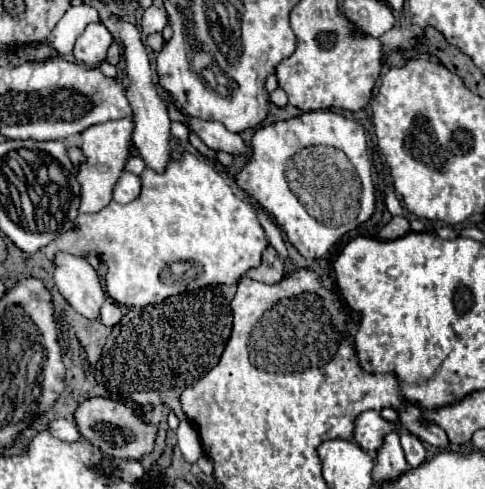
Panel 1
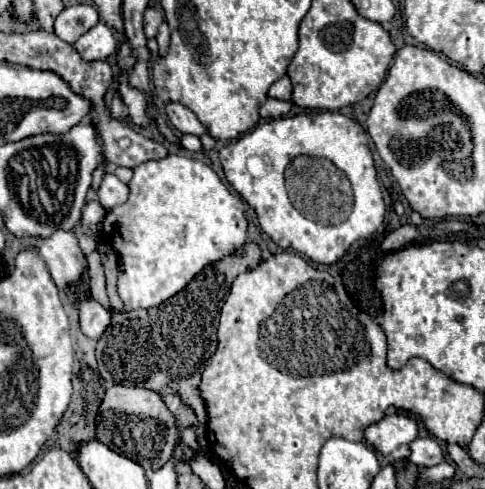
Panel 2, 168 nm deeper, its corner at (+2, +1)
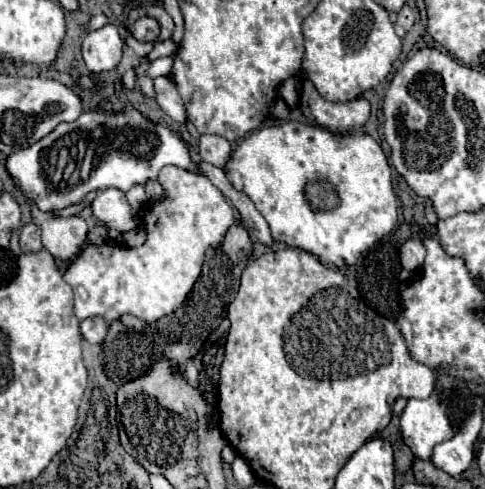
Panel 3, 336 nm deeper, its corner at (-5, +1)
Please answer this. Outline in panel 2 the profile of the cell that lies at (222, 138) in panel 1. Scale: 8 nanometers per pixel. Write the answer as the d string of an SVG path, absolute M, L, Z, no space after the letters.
M168 102L166 104L166 114L168 114L168 120L172 122L174 128L178 128L182 134L194 134L194 136L200 136L206 132L206 126L202 126L196 118L196 114L188 108L184 108L182 104L172 104Z

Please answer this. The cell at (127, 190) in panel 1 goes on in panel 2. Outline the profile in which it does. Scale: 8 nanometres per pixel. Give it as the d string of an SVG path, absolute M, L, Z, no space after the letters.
M112 172L104 174L102 184L98 188L98 202L106 212L118 204L124 204L128 200L128 194L130 194L130 188L122 184Z

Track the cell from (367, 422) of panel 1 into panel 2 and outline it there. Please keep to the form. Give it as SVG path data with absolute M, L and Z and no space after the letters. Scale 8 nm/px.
M408 414L384 416L378 424L368 426L366 430L366 442L372 444L384 456L390 454L394 460L408 458L410 442L416 438L418 438L418 424Z

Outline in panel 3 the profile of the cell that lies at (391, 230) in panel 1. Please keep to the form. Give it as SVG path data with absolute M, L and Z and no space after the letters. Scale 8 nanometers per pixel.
M409 238L399 248L399 262L407 270L417 270L425 260L427 248L421 238Z

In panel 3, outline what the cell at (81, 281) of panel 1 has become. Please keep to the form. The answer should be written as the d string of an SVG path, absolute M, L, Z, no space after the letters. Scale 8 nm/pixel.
M35 206L31 208L31 214L33 214L33 222L41 226L43 246L55 258L69 262L81 252L87 240L87 230L89 230L89 224L83 218L79 216L49 218L49 214L39 212Z

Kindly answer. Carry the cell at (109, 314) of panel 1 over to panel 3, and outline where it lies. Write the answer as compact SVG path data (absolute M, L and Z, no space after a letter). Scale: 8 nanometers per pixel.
M93 316L93 318L81 320L81 334L91 344L101 344L105 340L107 328L109 328L109 324L105 322L103 316Z

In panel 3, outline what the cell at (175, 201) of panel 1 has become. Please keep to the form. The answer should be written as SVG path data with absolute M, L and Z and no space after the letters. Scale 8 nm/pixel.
M165 166L157 180L163 186L163 196L161 196L163 204L149 204L139 218L139 228L145 230L147 234L143 246L125 248L119 244L111 244L109 240L105 240L101 246L87 244L65 270L63 278L73 288L73 296L75 296L73 310L79 320L89 316L103 316L107 322L111 322L121 318L123 314L133 314L143 322L151 324L163 314L175 312L183 304L193 284L197 282L207 248L221 246L227 230L237 222L235 212L227 204L225 196L203 174L179 166Z

